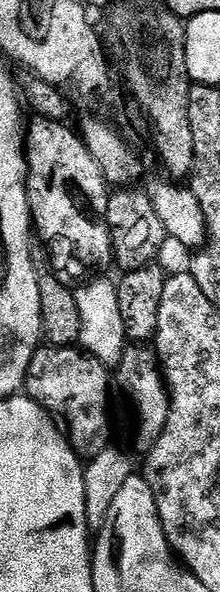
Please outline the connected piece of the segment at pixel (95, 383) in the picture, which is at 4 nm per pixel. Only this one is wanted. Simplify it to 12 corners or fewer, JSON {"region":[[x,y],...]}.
{"region":[[40,345],[26,397],[83,460],[112,445],[108,367]]}

